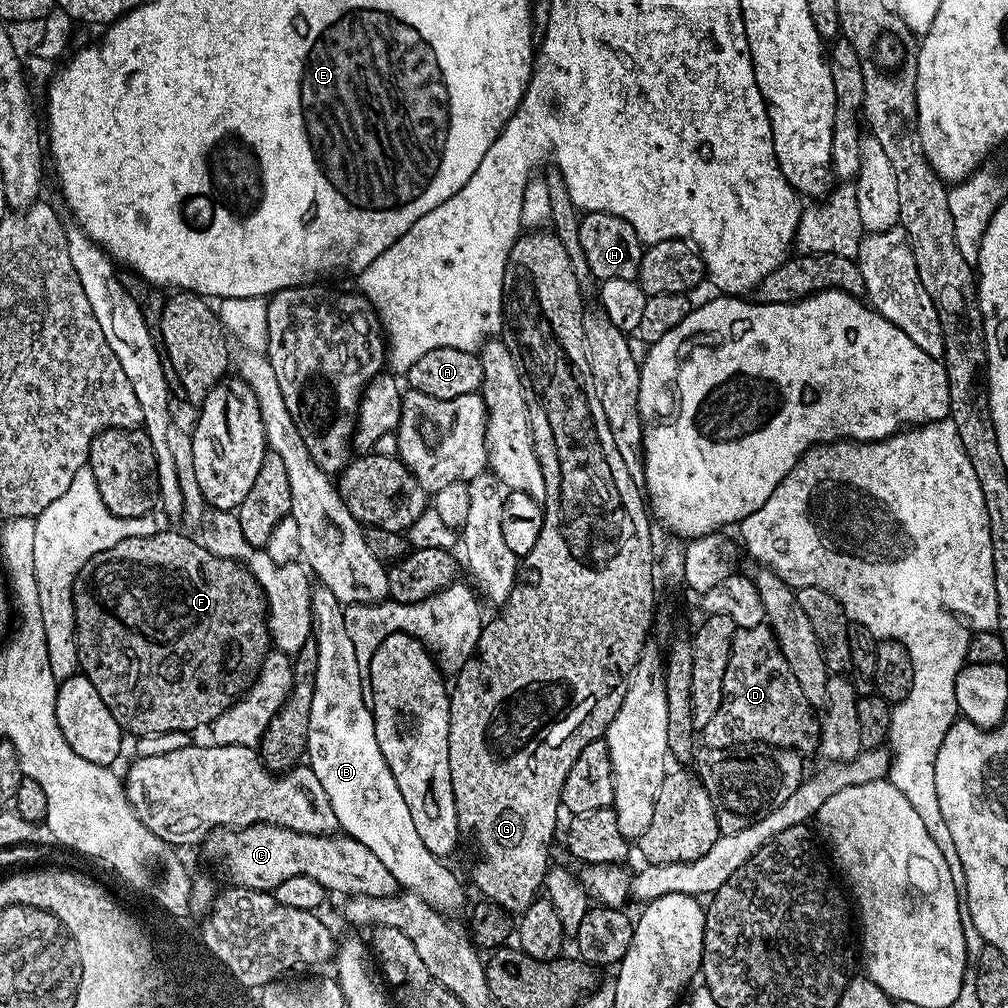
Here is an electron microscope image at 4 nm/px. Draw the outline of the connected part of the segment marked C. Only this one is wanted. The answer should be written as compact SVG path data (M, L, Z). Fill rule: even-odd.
M254 824L235 830L212 831L203 841L204 856L220 868L229 885L267 892L286 878L314 878L329 893L354 896L390 896L397 891L396 879L354 838L345 834L315 836L280 825Z

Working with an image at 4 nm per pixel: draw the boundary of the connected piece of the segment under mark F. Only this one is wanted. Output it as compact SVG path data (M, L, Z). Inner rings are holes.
M158 530L148 537L126 538L86 562L72 586L79 671L94 684L107 709L114 716L114 721L118 722L118 726L125 733L133 732L136 736L164 736L167 732L192 732L203 724L204 727L211 725L218 718L218 714L225 712L256 683L260 667L268 657L268 617L264 592L260 589L259 582L245 565L230 558L222 558L218 554L210 554L210 550L206 550L203 544L192 540L187 540L180 532L164 530Z

